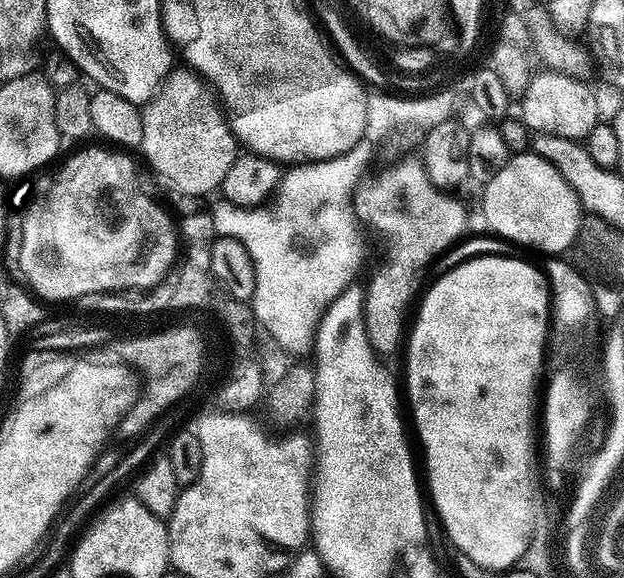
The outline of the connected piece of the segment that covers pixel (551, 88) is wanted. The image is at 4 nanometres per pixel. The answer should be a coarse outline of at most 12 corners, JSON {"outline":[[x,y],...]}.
{"outline":[[531,73],[526,129],[585,140],[600,121],[590,82]]}

